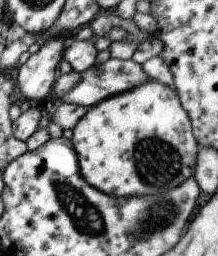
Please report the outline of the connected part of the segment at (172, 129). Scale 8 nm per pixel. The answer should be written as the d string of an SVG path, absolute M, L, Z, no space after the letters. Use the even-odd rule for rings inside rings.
M154 79L89 107L71 139L84 180L117 197L158 196L194 176L199 146L177 91Z

